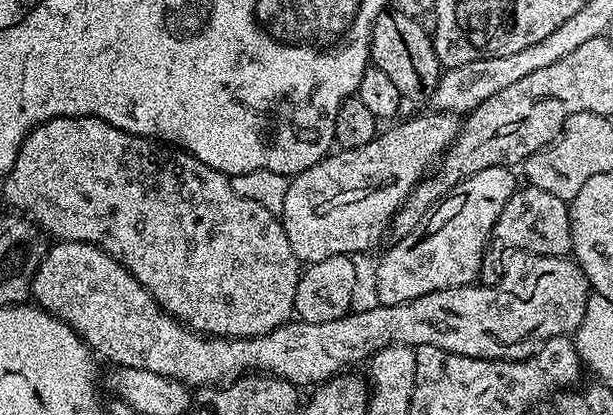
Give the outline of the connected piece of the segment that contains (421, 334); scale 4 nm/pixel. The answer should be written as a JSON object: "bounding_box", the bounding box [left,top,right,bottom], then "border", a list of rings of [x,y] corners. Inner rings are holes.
{"bounding_box":[31,242,590,389],"border":[[[53,242],[32,278],[31,298],[35,306],[56,315],[63,323],[74,328],[77,335],[101,360],[109,359],[116,367],[146,369],[150,373],[178,381],[189,389],[212,389],[217,385],[234,383],[249,373],[277,375],[279,379],[305,389],[304,387],[327,383],[343,369],[349,368],[346,366],[350,363],[369,360],[379,348],[389,346],[390,341],[413,349],[437,347],[452,355],[465,355],[475,359],[514,360],[528,359],[549,337],[571,336],[577,331],[586,313],[586,301],[590,294],[588,279],[580,266],[568,257],[532,255],[529,251],[514,251],[507,257],[509,259],[504,263],[500,280],[489,287],[469,285],[442,289],[393,307],[372,305],[369,311],[353,310],[338,321],[289,321],[270,333],[251,337],[209,337],[191,327],[185,327],[167,311],[163,311],[156,298],[112,254],[92,243]]]}

